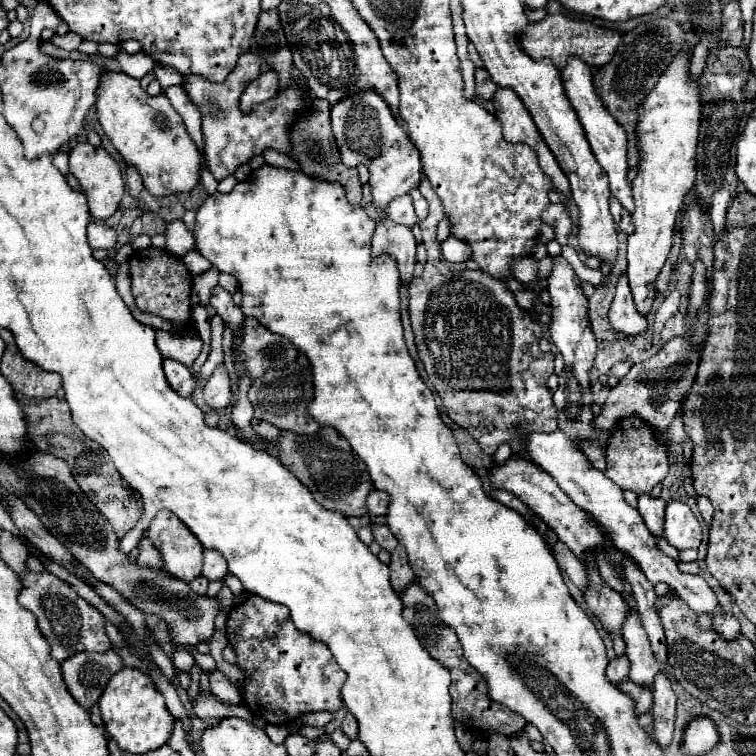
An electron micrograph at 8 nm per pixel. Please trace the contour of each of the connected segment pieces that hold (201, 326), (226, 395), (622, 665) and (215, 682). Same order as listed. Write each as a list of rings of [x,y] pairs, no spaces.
[[[201,305],[193,307],[191,311],[191,323],[203,341],[202,351],[191,367],[193,372],[198,374],[211,350],[210,317],[204,307],[201,307]]]
[[[219,365],[213,375],[209,377],[205,389],[205,401],[213,411],[223,411],[229,401],[231,401],[231,381],[229,381],[229,371],[225,365]]]
[[[623,655],[623,657],[615,657],[609,667],[607,667],[607,677],[609,681],[613,683],[621,683],[625,677],[629,675],[629,659]]]
[[[213,671],[209,673],[209,681],[211,681],[211,691],[225,704],[238,705],[241,701],[239,689],[225,677],[221,671]]]

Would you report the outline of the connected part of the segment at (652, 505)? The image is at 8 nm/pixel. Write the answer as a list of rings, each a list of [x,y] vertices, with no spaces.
[[[647,493],[639,495],[639,513],[647,525],[647,529],[651,531],[651,535],[655,537],[663,537],[663,523],[665,523],[665,501],[663,499],[655,499]]]

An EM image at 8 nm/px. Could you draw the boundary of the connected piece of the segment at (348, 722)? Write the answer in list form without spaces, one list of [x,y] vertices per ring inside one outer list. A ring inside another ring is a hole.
[[[347,713],[345,719],[341,721],[341,731],[343,731],[345,735],[349,735],[351,739],[357,739],[357,731],[359,731],[359,727],[357,727],[357,721],[355,721],[355,717],[353,717],[351,713]]]

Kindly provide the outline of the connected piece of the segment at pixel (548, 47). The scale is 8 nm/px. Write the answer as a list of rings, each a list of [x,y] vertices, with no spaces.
[[[561,13],[557,15],[547,15],[541,23],[529,23],[519,35],[519,47],[531,57],[531,59],[541,59],[541,57],[549,57],[553,61],[553,65],[561,71],[567,65],[569,57],[577,57],[583,63],[587,63],[589,67],[601,67],[605,65],[617,45],[621,35],[603,27],[597,27],[589,21],[577,21],[577,19],[569,19]]]

